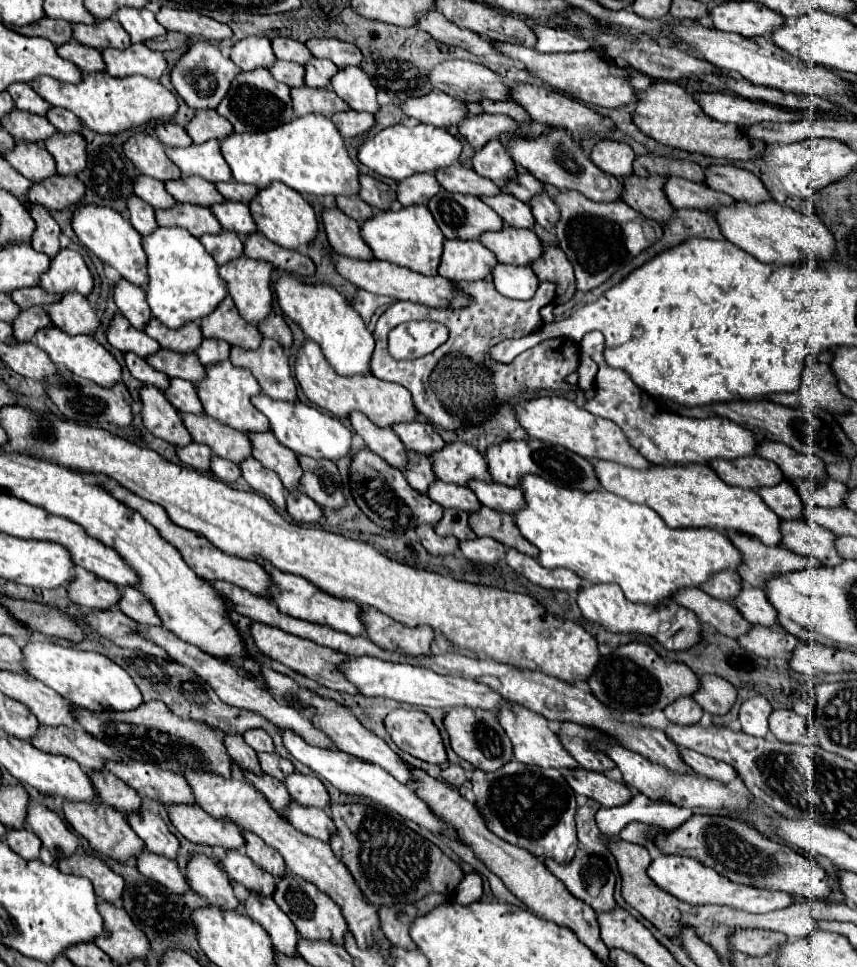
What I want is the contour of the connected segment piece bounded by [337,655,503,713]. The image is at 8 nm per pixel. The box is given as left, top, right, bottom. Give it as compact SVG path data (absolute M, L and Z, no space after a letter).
M345 655L345 661L337 665L337 671L345 675L349 683L353 683L359 691L359 695L365 697L387 697L393 701L403 701L411 705L425 705L425 707L473 707L473 709L487 709L497 713L503 697L493 691L491 687L461 679L461 677L449 677L449 675L437 675L431 669L425 667L413 667L409 663L385 663L385 659L377 659L371 655Z

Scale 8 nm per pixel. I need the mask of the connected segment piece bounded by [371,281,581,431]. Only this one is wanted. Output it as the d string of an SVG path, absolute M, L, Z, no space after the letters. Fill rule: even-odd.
M475 281L475 283L457 283L459 287L467 287L473 295L475 303L449 311L449 309L431 309L423 305L415 305L409 301L395 301L389 305L373 331L375 351L371 359L371 373L383 381L393 381L407 387L413 395L415 409L429 421L433 427L441 427L447 431L457 431L463 427L477 427L477 423L487 423L493 417L493 411L503 403L509 403L509 397L519 395L521 391L577 391L577 385L567 383L567 375L577 371L577 363L581 351L577 343L567 337L545 339L533 349L517 355L511 363L501 363L489 355L497 343L507 339L521 339L541 331L543 319L539 309L549 305L555 299L555 285L541 281L537 293L529 301L517 301L503 297L495 291L491 281ZM407 321L437 321L449 329L449 339L437 347L433 353L411 359L411 361L395 361L387 351L387 335L395 327L395 323Z

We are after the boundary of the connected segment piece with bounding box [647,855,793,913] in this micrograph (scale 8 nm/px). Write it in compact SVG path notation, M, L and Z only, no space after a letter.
M659 855L651 861L647 875L657 887L661 887L663 891L667 891L669 895L677 899L683 899L689 905L727 905L727 907L747 911L747 913L769 913L769 911L783 909L793 903L793 897L785 893L775 893L775 891L749 887L749 885L737 885L725 879L723 875L717 875L717 871L701 865L697 859L691 859L691 857Z

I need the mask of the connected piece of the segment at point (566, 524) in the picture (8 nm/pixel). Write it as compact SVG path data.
M525 475L521 489L527 507L515 515L515 525L521 535L539 549L539 563L547 569L571 569L589 583L615 583L633 603L657 607L663 601L673 599L675 591L701 587L713 575L737 569L743 563L743 555L725 533L713 529L671 529L651 507L629 503L605 489L583 493L577 489L557 487L537 475Z

